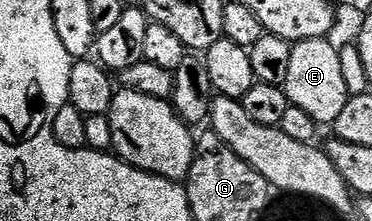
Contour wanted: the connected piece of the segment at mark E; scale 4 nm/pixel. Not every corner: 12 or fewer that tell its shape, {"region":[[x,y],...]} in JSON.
{"region":[[330,38],[292,46],[285,93],[320,125],[349,98]]}

